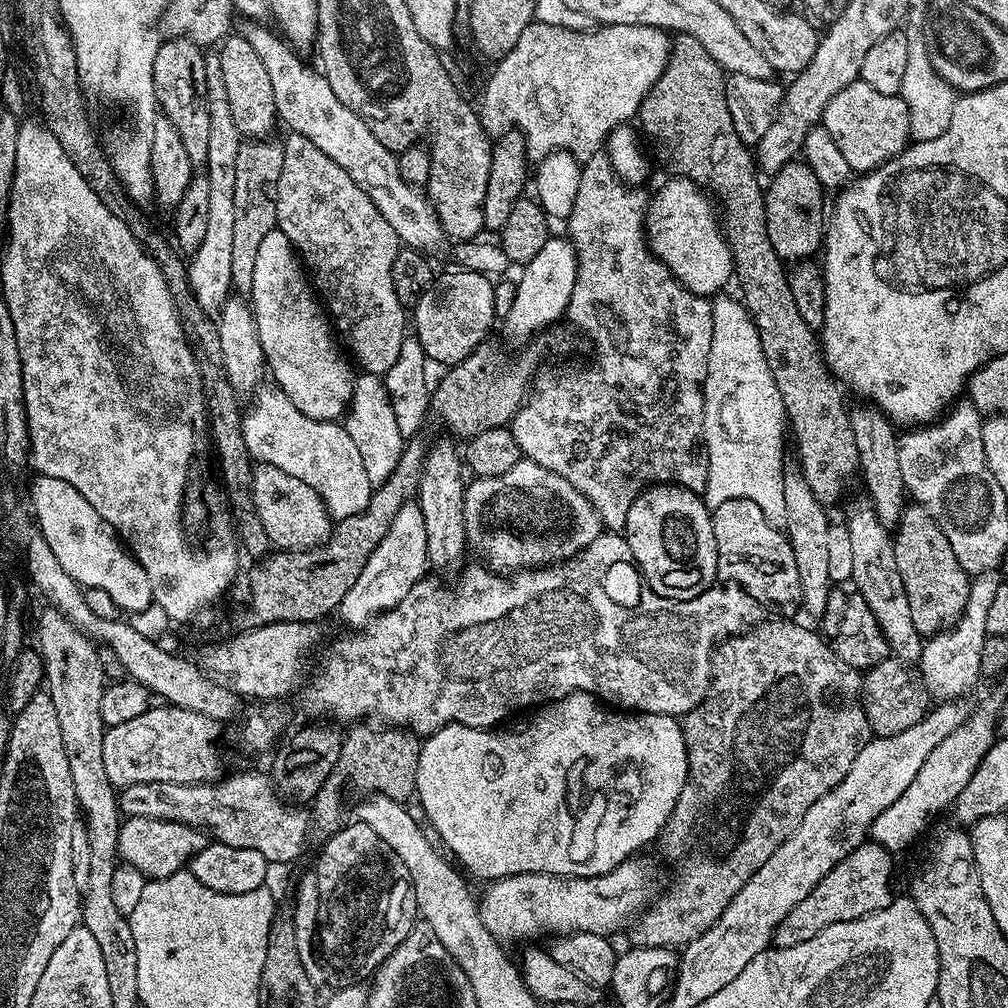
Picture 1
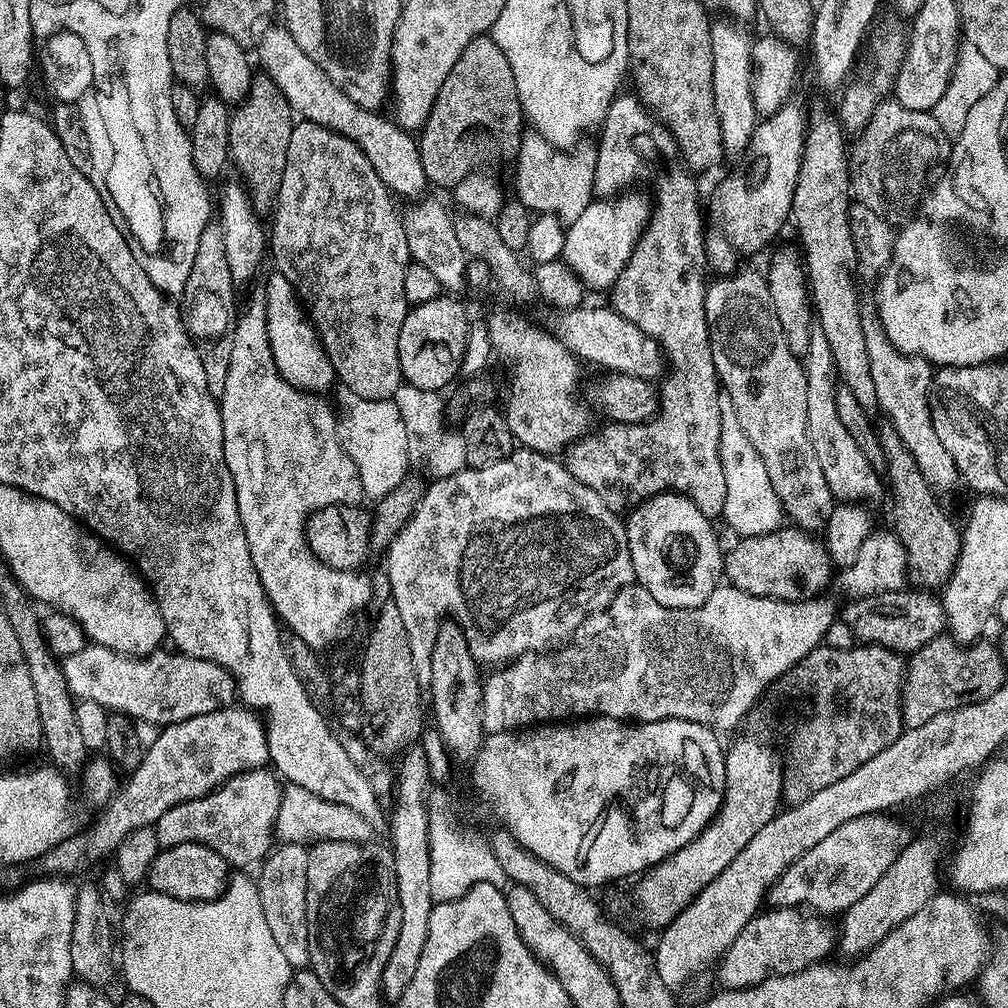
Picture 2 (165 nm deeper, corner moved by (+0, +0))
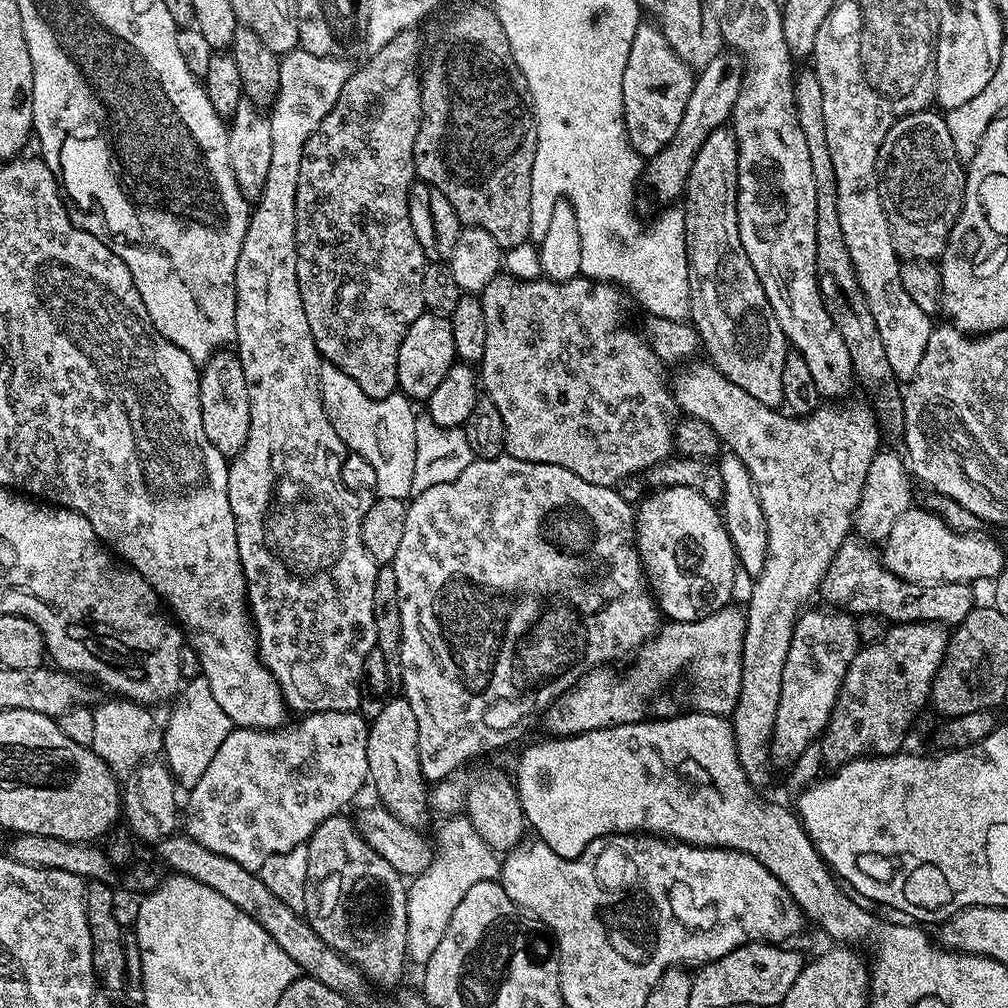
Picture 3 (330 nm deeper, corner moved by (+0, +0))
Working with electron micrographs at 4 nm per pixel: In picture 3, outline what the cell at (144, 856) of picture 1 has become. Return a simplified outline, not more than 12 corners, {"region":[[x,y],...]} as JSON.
{"region":[[369,721],[233,727],[189,838],[259,873],[366,788]]}

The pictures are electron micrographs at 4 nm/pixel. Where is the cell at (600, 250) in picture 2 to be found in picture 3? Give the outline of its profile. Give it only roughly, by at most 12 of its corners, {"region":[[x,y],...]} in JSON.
{"region":[[721,54],[699,71],[675,138],[647,161],[658,199],[683,197],[690,167],[729,121],[743,80]]}

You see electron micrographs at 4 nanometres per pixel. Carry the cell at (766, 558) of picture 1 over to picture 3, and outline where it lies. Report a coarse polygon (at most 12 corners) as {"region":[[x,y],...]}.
{"region":[[849,538],[822,592],[852,614],[961,624],[972,584],[911,584]]}

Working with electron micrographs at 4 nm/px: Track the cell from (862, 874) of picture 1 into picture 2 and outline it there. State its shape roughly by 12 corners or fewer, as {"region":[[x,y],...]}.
{"region":[[798,908],[752,917],[718,960],[725,989],[829,959],[831,919]]}

